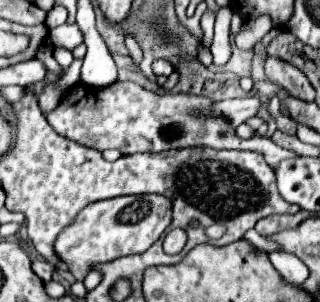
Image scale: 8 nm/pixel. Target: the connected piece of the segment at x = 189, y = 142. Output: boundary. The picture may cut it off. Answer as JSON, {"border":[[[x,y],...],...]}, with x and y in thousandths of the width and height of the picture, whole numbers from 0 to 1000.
{"border":[[[356,272],[325,291],[231,278],[213,311],[181,338],[181,351],[144,377],[144,391],[181,444],[313,503],[338,490],[363,490],[381,510],[513,503],[594,483],[744,490],[813,503],[850,556],[869,550],[881,530],[925,517],[919,503],[869,490],[850,464],[831,464],[819,450],[750,464],[713,397],[656,377],[656,351],[663,331],[631,318],[488,311],[419,272]]]}

